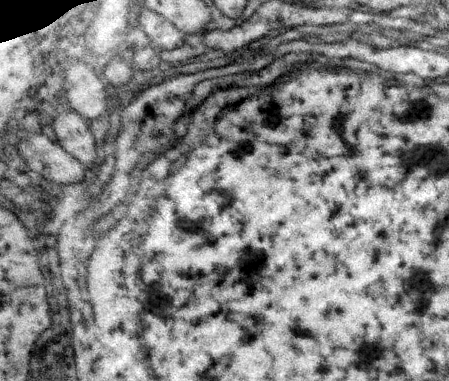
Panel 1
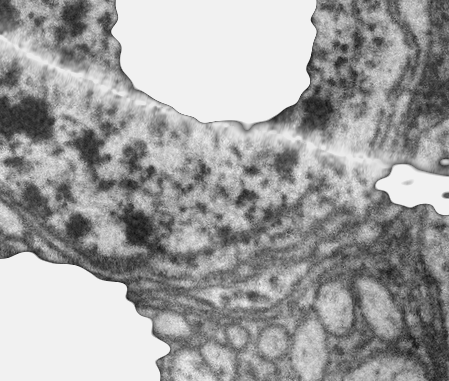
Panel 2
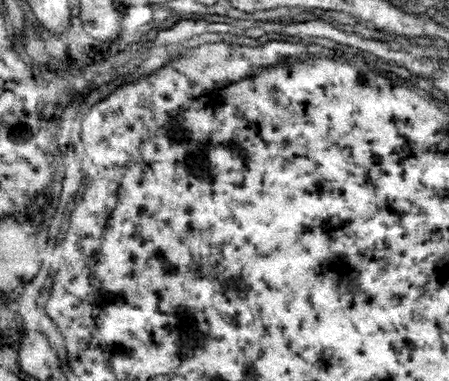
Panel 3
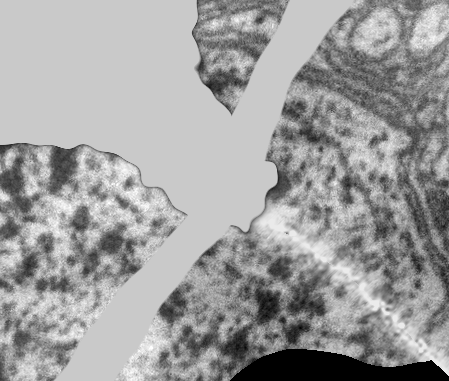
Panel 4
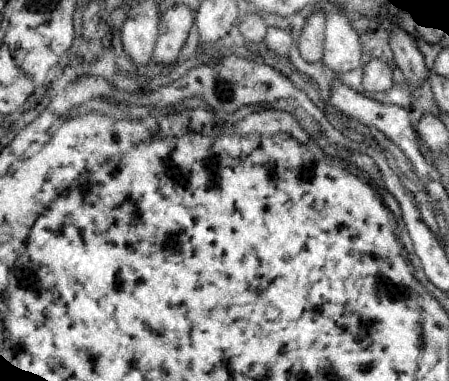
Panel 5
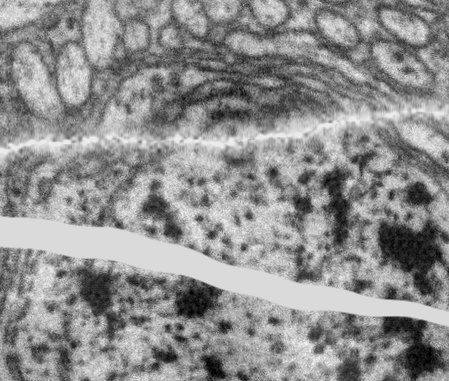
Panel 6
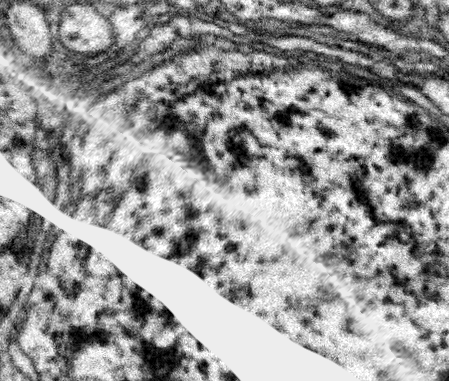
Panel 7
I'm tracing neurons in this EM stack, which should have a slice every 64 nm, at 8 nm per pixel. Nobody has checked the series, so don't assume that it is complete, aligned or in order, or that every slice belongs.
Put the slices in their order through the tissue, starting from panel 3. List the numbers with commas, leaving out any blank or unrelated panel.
3, 7, 4, 2, 6, 1, 5

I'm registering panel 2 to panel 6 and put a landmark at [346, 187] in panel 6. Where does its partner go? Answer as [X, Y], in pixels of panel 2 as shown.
[86, 176]

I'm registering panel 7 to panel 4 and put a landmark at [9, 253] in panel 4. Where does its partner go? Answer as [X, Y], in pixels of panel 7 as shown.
[418, 272]

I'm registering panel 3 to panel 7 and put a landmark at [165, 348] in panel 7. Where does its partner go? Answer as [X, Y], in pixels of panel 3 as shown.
[194, 307]

